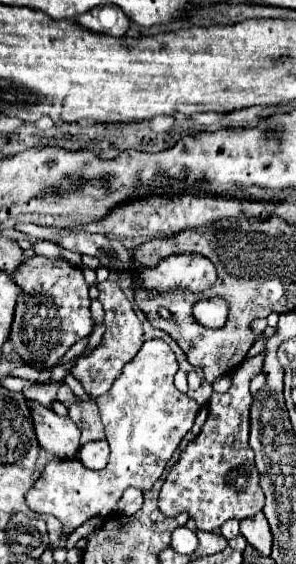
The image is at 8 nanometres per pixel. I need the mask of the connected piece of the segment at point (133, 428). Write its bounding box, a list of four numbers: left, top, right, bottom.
[26,339,198,535]

